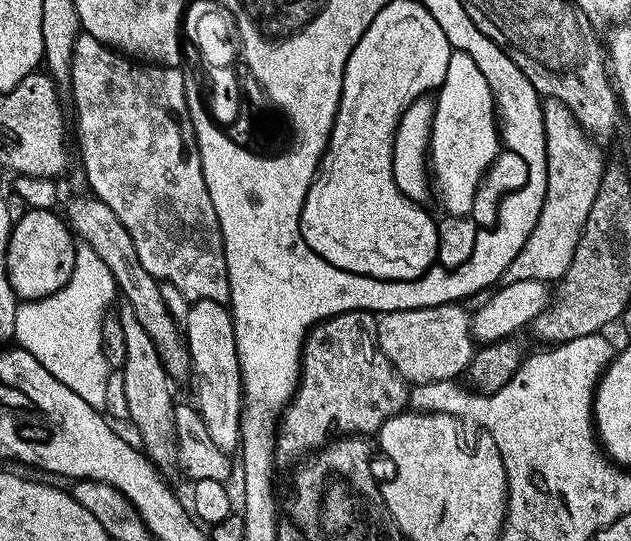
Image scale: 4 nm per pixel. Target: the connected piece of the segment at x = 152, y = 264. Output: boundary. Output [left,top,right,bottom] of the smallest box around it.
[68,33,230,303]

